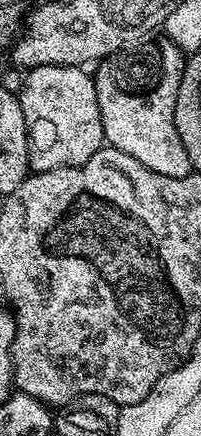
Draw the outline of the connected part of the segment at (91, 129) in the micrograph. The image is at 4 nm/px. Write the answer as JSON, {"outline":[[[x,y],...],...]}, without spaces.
{"outline":[[[35,66],[19,89],[23,120],[29,133],[29,169],[81,166],[106,145],[95,81],[79,66]]]}

